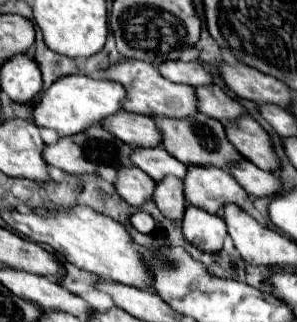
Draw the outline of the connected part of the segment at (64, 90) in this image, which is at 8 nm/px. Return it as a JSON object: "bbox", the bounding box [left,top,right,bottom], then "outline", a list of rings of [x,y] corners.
{"bbox":[33,75,127,137],"outline":[[[67,75],[57,79],[47,91],[43,91],[33,113],[35,125],[55,129],[61,137],[77,135],[79,131],[87,131],[87,127],[103,125],[107,117],[123,111],[125,97],[127,97],[127,91],[117,81],[91,79],[85,75]]]}

